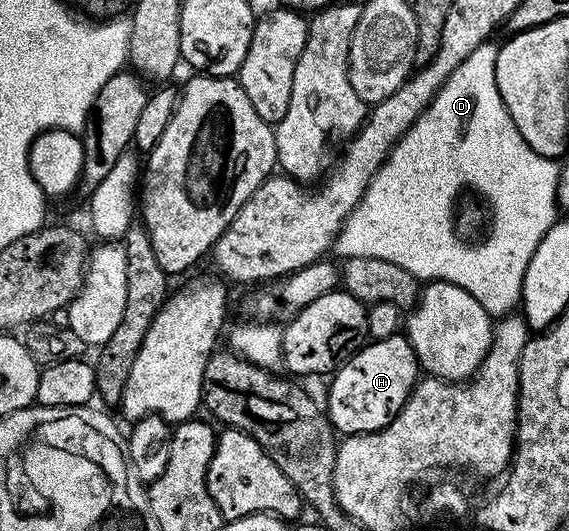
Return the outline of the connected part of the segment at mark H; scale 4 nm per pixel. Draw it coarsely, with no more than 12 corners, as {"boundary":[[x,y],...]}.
{"boundary":[[407,335],[365,343],[331,373],[341,437],[382,430],[421,376]]}

